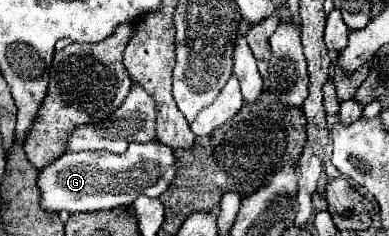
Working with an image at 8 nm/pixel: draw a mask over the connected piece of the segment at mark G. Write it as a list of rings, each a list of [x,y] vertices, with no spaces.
[[[132,142],[127,152],[121,156],[107,150],[67,152],[39,172],[37,182],[41,190],[41,206],[49,212],[67,210],[71,214],[77,214],[133,204],[133,200],[141,194],[157,198],[169,188],[175,170],[173,150],[169,146],[163,146],[161,142]]]

